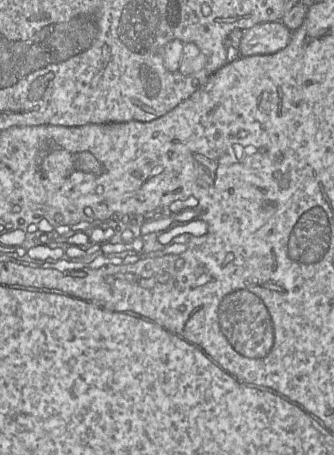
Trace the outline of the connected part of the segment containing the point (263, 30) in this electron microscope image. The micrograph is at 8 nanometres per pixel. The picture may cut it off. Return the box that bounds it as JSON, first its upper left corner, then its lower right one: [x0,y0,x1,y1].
[238,21,292,56]

